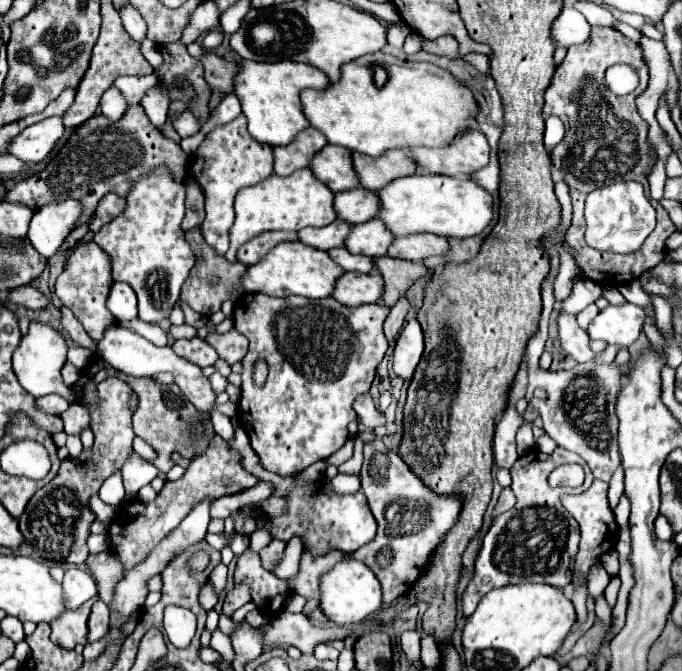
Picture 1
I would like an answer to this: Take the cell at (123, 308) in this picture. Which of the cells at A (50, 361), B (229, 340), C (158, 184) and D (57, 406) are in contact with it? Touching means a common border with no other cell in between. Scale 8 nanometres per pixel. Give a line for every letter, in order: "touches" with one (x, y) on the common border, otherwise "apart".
A: apart
B: apart
C: touches (133, 291)
D: apart

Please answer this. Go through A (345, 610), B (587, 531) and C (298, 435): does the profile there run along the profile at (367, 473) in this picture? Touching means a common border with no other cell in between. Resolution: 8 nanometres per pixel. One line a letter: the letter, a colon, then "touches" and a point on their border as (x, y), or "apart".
A: touches (373, 573)
B: apart
C: apart

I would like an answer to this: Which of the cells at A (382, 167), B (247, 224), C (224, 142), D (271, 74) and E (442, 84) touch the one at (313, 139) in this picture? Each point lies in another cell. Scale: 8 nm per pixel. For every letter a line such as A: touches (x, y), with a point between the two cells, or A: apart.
A: apart
B: touches (290, 174)
C: touches (274, 159)
D: touches (294, 139)
E: touches (319, 131)

